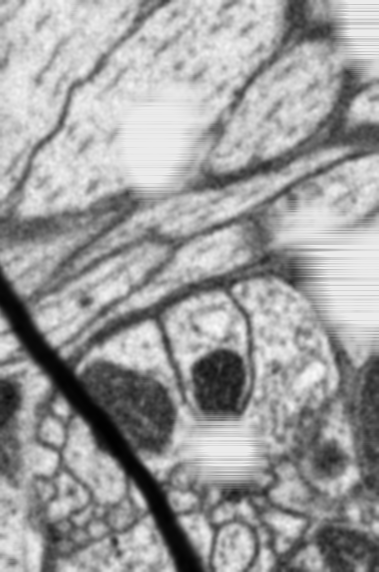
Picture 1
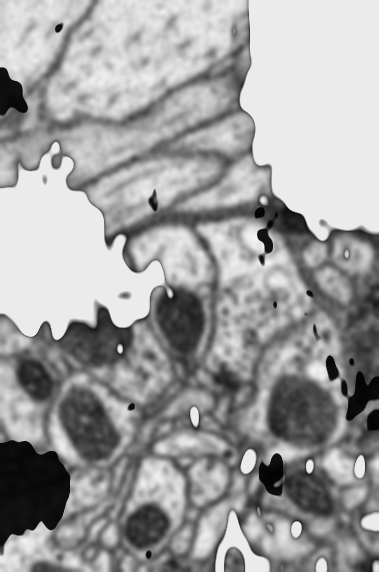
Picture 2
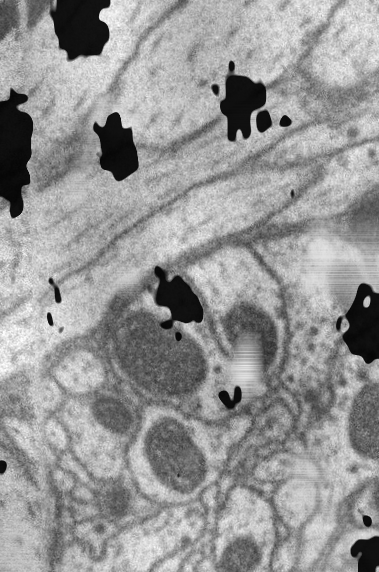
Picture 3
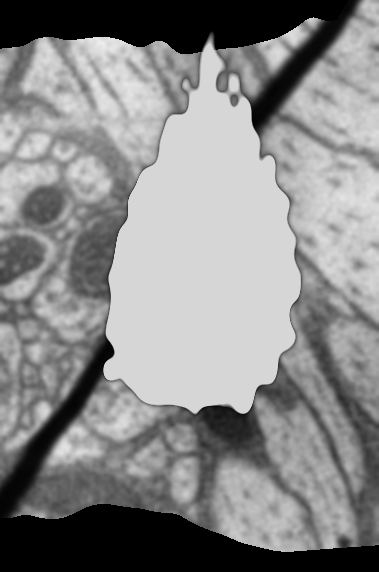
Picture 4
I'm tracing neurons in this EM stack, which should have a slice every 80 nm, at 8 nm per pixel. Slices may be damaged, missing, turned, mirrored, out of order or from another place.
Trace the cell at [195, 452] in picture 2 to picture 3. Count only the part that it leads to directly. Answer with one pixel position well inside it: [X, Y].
[277, 468]

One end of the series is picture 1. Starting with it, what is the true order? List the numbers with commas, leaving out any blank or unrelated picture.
1, 4, 2, 3

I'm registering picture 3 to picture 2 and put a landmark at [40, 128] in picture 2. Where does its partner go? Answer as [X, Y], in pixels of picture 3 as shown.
[95, 171]

